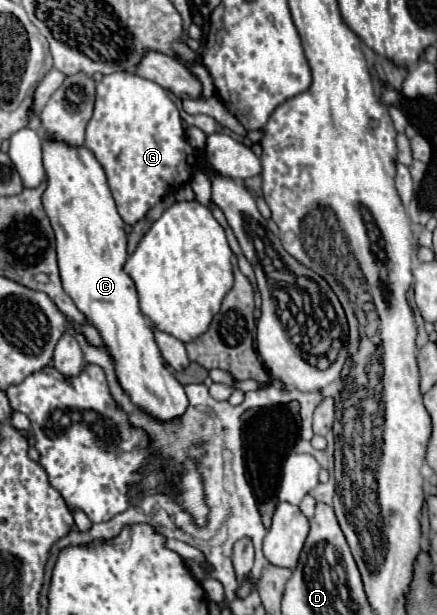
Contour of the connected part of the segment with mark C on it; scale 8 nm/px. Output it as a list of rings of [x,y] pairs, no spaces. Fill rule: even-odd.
[[[45,140],[43,166],[47,172],[43,206],[57,238],[63,290],[99,332],[103,348],[113,360],[115,376],[131,402],[159,422],[171,422],[183,416],[189,406],[185,388],[165,364],[153,328],[139,310],[135,284],[123,272],[127,260],[125,222],[117,214],[101,164],[97,164],[85,146],[69,148],[67,144]]]

